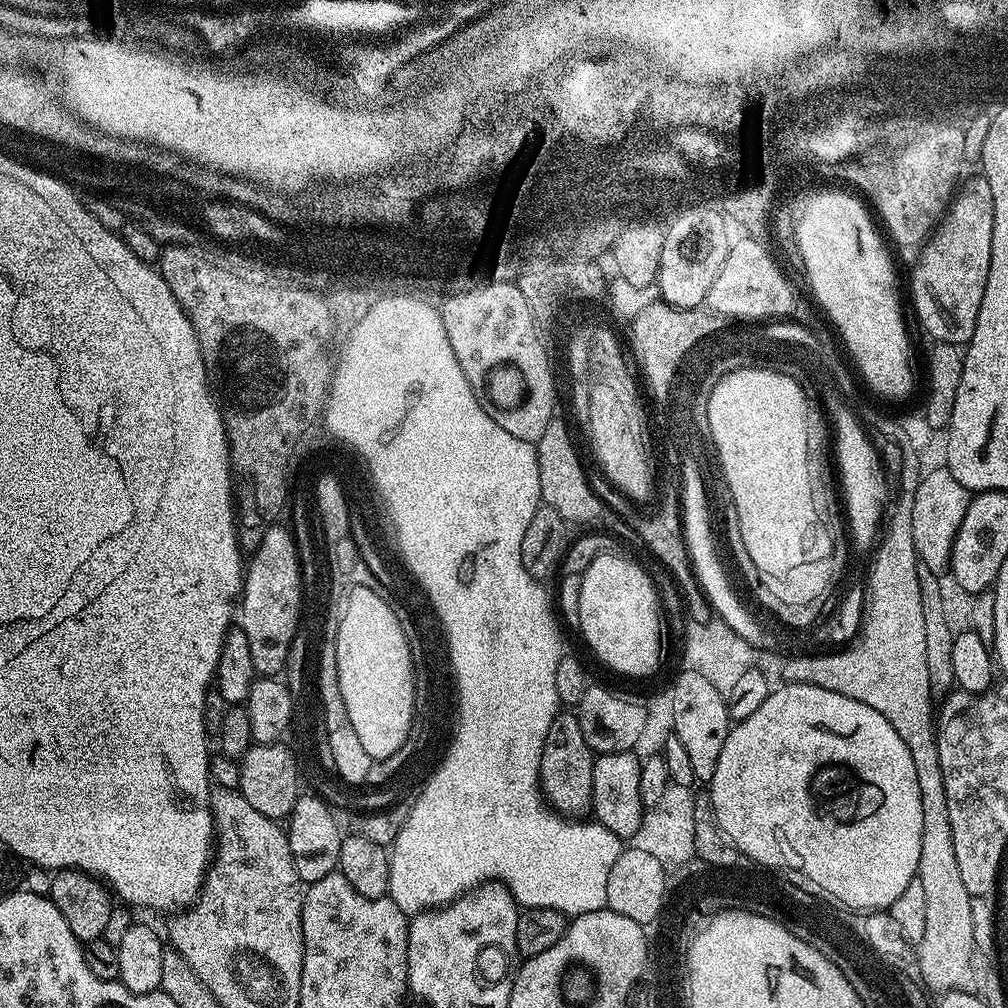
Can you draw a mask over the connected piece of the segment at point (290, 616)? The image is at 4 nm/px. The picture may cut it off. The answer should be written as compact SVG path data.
M270 526L267 540L258 545L251 553L246 564L248 594L245 609L240 613L240 627L248 628L246 639L250 641L250 655L254 657L254 666L261 677L279 677L283 673L283 663L286 662L284 652L287 652L288 639L292 635L296 617L297 575L302 571L300 554L297 552L296 537L286 527Z

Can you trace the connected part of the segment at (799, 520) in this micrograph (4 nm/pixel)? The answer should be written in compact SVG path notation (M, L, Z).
M743 368L737 372L726 374L714 386L710 394L708 404L709 426L712 431L712 443L715 445L715 455L721 471L724 473L724 480L728 485L730 494L733 495L734 506L737 507L738 524L741 526L742 542L746 551L750 554L750 560L754 566L767 572L778 572L786 566L801 564L804 559L815 558L829 553L828 539L822 531L822 518L816 513L816 500L812 497L814 492L814 476L808 473L808 442L810 443L810 417L806 414L808 407L807 398L802 389L793 377L788 377L786 372L771 372L768 368Z

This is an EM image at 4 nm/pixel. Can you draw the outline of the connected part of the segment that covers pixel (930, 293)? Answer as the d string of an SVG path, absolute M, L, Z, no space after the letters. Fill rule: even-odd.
M982 174L969 175L953 195L952 203L933 234L921 247L918 262L912 270L912 302L919 322L933 341L965 345L974 334L978 310L989 277L990 254L993 244L994 194L990 182Z

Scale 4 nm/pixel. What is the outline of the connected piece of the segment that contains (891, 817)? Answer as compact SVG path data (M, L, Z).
M787 682L781 683L781 685L781 688L773 687L769 691L766 702L762 702L762 706L758 706L758 710L754 710L754 714L750 714L750 718L737 720L729 727L726 743L722 745L722 754L718 754L718 766L714 766L714 774L710 781L714 814L718 818L722 830L728 835L735 848L748 860L749 858L756 860L752 862L757 865L763 866L768 870L786 868L785 870L789 873L801 872L806 874L806 878L810 878L810 882L815 882L817 886L822 886L822 890L826 890L826 894L830 894L840 904L844 904L847 908L853 910L891 909L894 898L898 898L898 894L902 894L902 890L906 890L906 886L910 886L910 882L917 879L918 858L922 854L922 794L918 791L918 774L914 771L914 758L910 754L910 750L906 750L906 742L902 742L902 738L898 738L898 730L894 730L894 726L890 726L890 722L886 722L886 718L882 718L882 714L878 714L878 710L866 706L866 702L854 702L854 698L846 698L846 694L834 694L834 690L822 690L822 686L789 684Z

